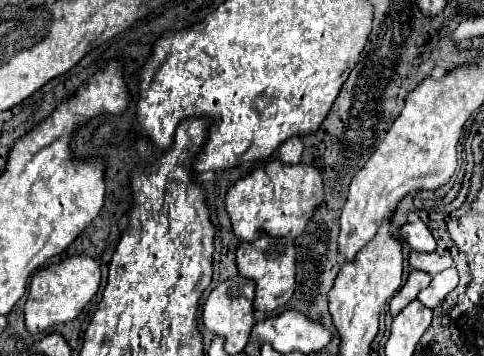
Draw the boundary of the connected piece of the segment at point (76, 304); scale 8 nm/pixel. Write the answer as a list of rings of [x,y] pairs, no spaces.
[[[74,255],[56,265],[48,265],[38,269],[30,281],[30,293],[26,299],[24,315],[26,329],[30,333],[40,333],[48,329],[48,325],[66,323],[78,317],[84,305],[96,295],[100,285],[100,263],[90,255]]]

